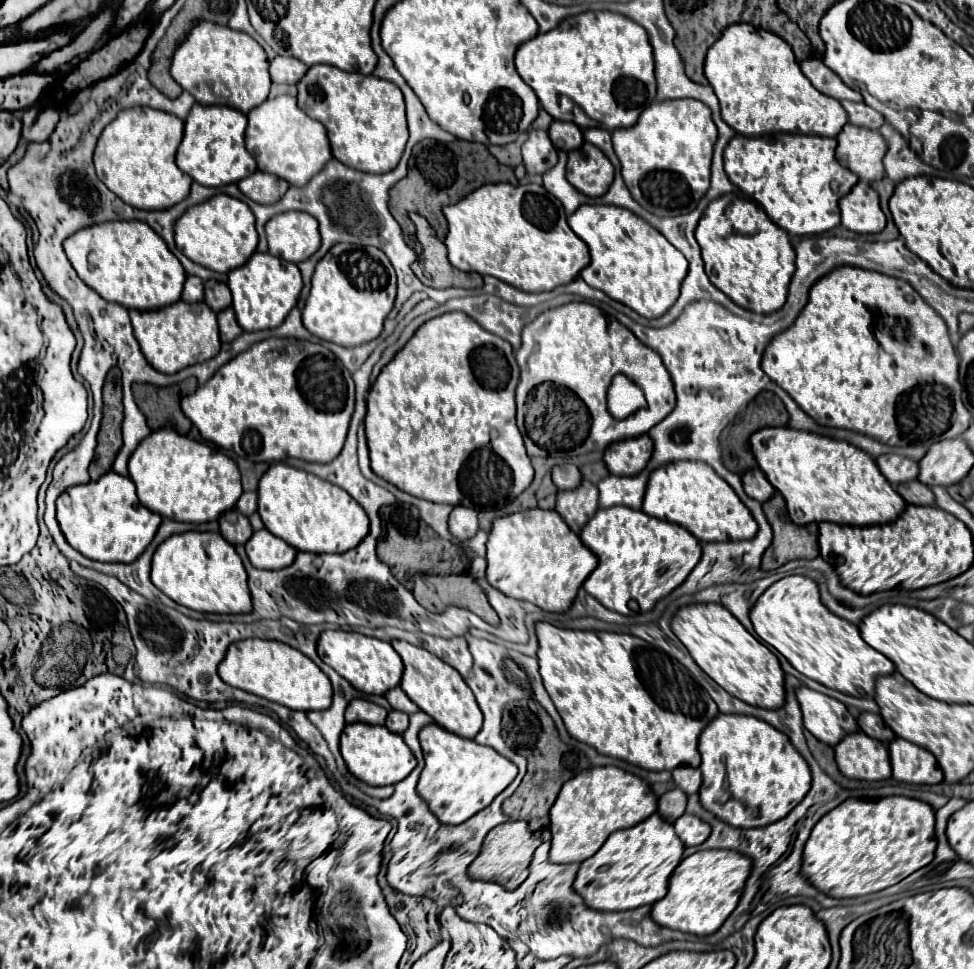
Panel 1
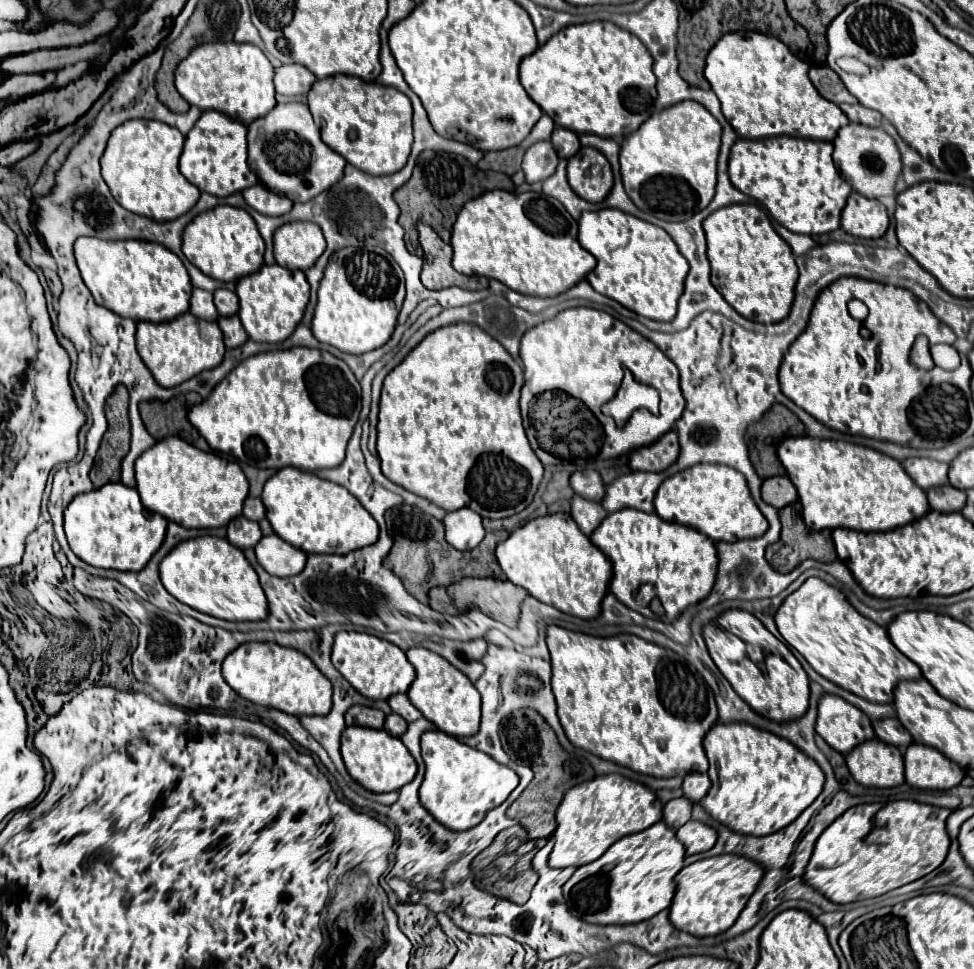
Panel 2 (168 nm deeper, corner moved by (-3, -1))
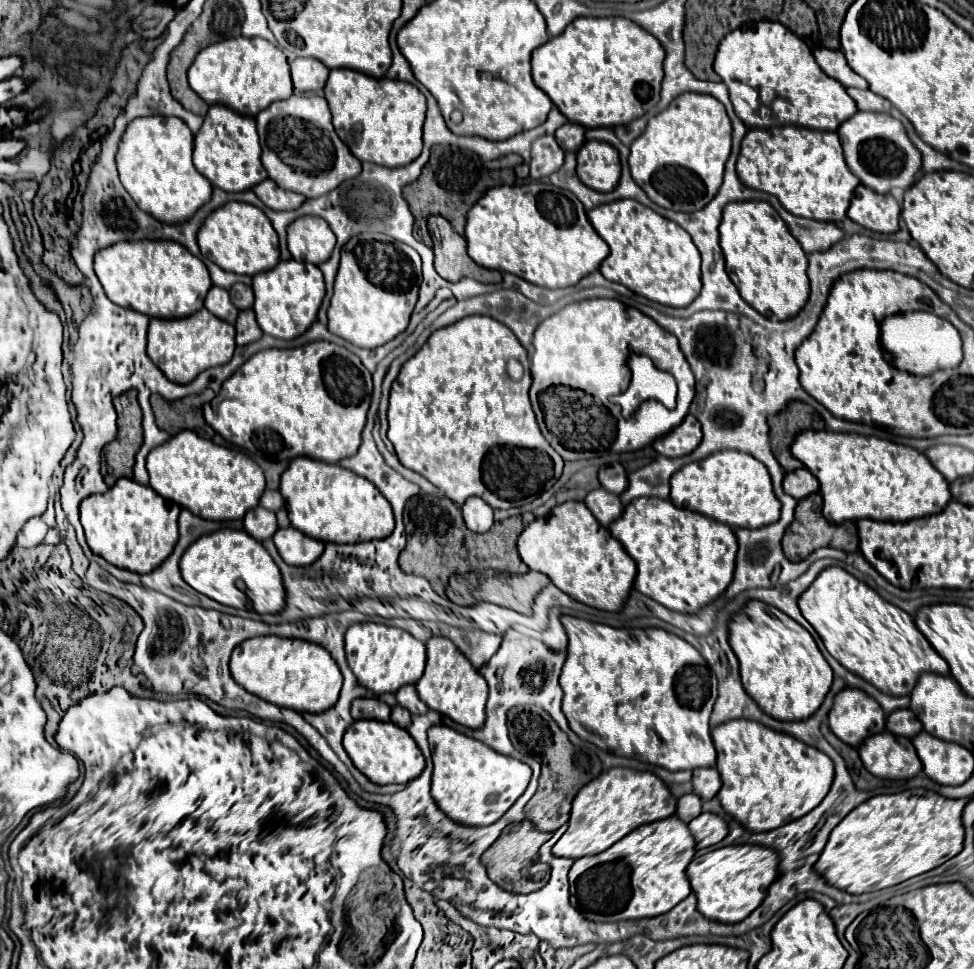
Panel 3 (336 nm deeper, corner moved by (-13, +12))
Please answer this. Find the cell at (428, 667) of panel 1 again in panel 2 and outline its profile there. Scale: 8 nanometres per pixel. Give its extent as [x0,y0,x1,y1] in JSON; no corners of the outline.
[406,647,480,737]

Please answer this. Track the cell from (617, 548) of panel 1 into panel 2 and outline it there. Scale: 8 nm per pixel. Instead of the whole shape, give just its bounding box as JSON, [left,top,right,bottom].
[590,509,716,623]

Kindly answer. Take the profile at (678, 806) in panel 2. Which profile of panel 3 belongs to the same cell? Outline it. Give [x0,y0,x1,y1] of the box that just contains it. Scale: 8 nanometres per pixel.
[676,794,702,822]

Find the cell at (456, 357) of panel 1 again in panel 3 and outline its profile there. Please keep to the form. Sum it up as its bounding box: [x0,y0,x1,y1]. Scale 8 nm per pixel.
[388,316,564,510]

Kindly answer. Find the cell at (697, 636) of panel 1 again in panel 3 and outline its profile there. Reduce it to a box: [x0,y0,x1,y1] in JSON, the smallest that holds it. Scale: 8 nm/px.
[730,600,834,722]

